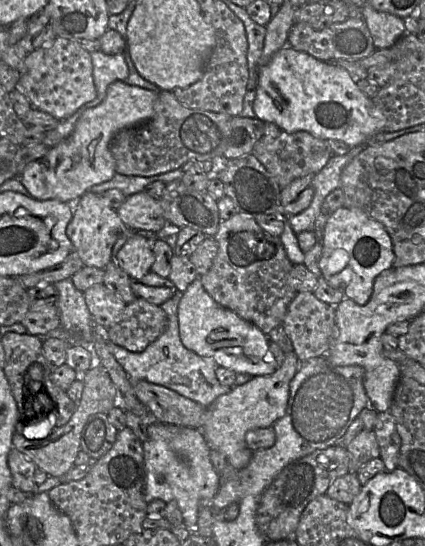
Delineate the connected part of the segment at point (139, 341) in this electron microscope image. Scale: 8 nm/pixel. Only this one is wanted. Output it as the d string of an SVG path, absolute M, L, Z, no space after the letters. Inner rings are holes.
M136 298L126 305L122 320L107 328L107 337L124 349L139 353L165 330L167 317L163 309Z

